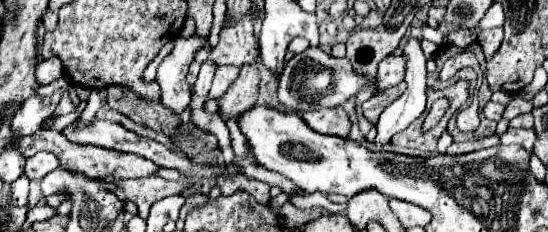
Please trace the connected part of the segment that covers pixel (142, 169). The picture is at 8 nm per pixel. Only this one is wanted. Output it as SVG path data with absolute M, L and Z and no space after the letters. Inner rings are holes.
M39 129L37 133L29 135L29 137L21 137L21 151L25 157L35 155L37 151L51 151L57 155L59 163L67 169L75 169L85 173L91 179L105 179L107 175L113 175L115 179L137 179L137 177L149 177L157 173L157 165L145 157L139 155L129 155L129 153L121 153L121 151L111 151L111 149L101 149L101 147L93 147L93 145L77 145L71 143L63 133L59 131L43 131Z

